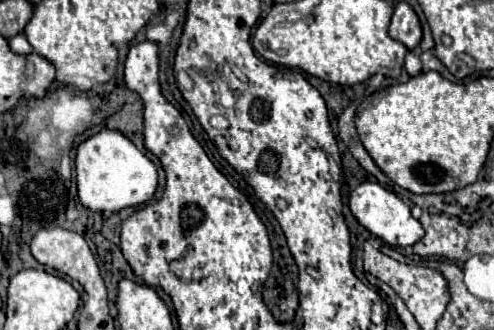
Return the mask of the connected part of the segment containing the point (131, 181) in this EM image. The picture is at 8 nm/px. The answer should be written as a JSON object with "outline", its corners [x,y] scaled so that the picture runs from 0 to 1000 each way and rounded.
{"outline":[[[204,394],[156,448],[156,576],[160,606],[188,642],[241,642],[257,624],[289,618],[310,600],[318,570],[318,509],[277,442],[241,394]]]}

